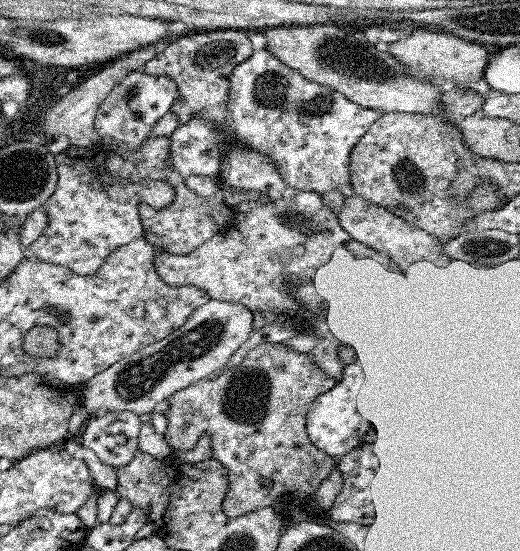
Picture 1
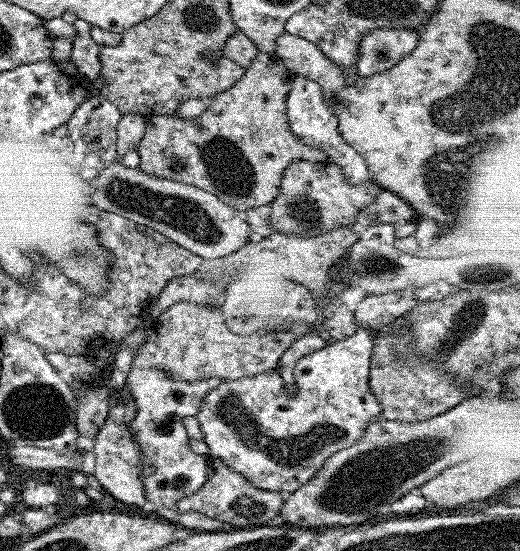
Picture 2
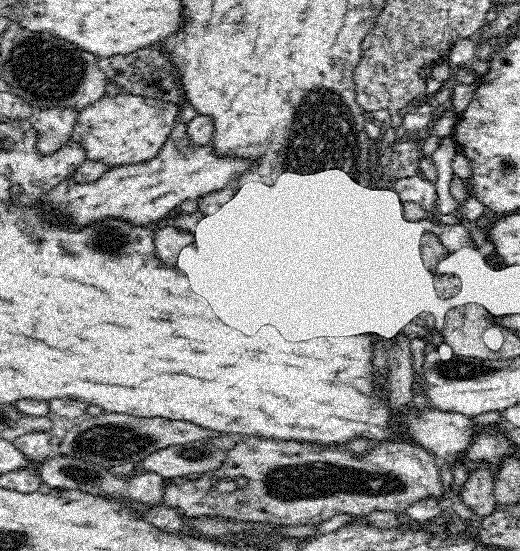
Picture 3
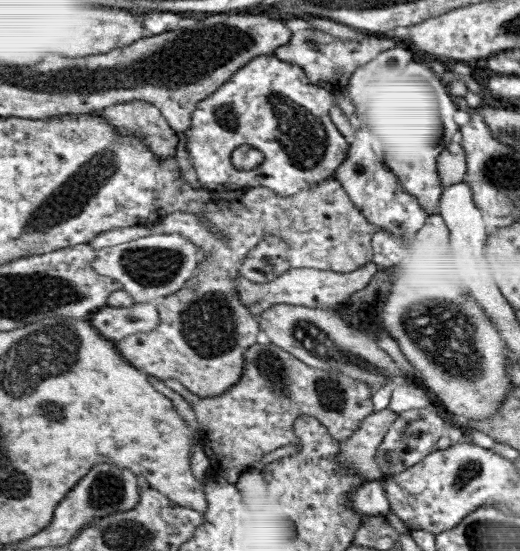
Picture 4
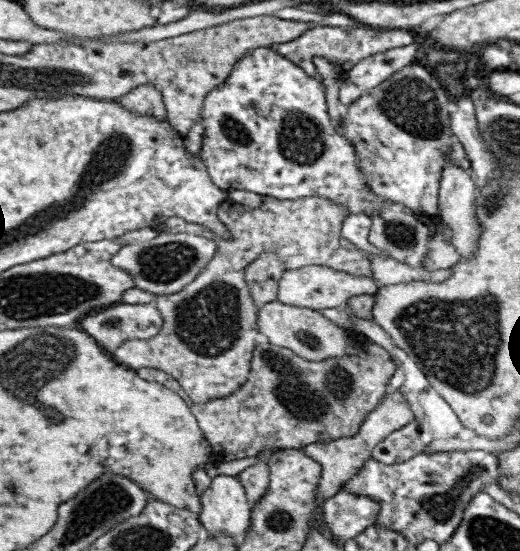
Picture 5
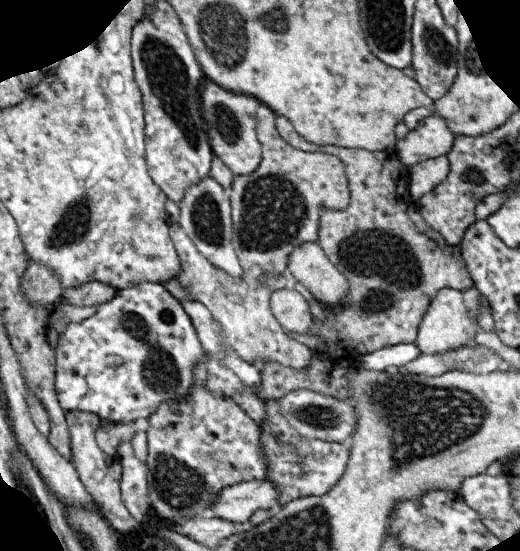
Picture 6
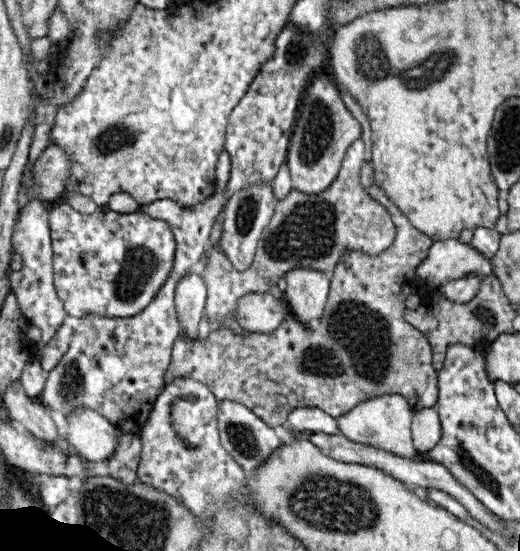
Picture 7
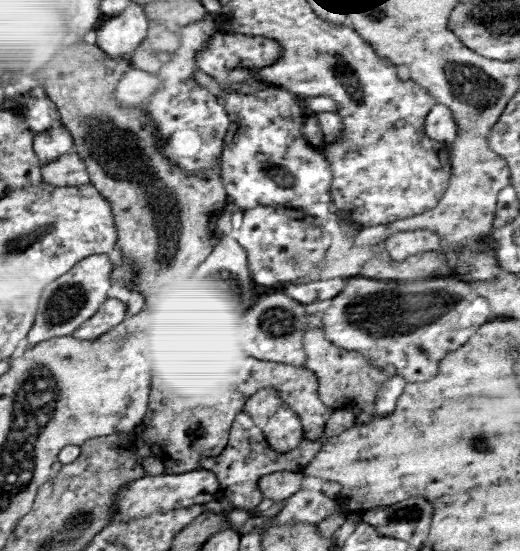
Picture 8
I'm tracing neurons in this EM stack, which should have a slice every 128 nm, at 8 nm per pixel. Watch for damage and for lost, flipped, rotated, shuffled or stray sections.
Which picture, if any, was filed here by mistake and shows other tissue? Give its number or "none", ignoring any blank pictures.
3

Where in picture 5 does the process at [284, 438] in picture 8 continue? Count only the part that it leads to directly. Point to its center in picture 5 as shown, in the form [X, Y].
[225, 507]

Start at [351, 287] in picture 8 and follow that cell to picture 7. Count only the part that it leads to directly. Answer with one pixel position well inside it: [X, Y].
[323, 130]

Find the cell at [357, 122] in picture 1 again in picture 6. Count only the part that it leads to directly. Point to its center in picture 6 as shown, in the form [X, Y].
[137, 353]

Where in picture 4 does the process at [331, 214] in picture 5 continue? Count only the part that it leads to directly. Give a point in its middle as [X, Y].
[205, 330]

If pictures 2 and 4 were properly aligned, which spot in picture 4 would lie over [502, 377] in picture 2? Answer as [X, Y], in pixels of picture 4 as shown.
[36, 139]

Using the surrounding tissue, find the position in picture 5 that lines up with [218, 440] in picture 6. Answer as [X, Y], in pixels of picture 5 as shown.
[382, 158]

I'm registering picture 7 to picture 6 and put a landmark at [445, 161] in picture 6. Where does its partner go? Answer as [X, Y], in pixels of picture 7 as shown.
[477, 289]

